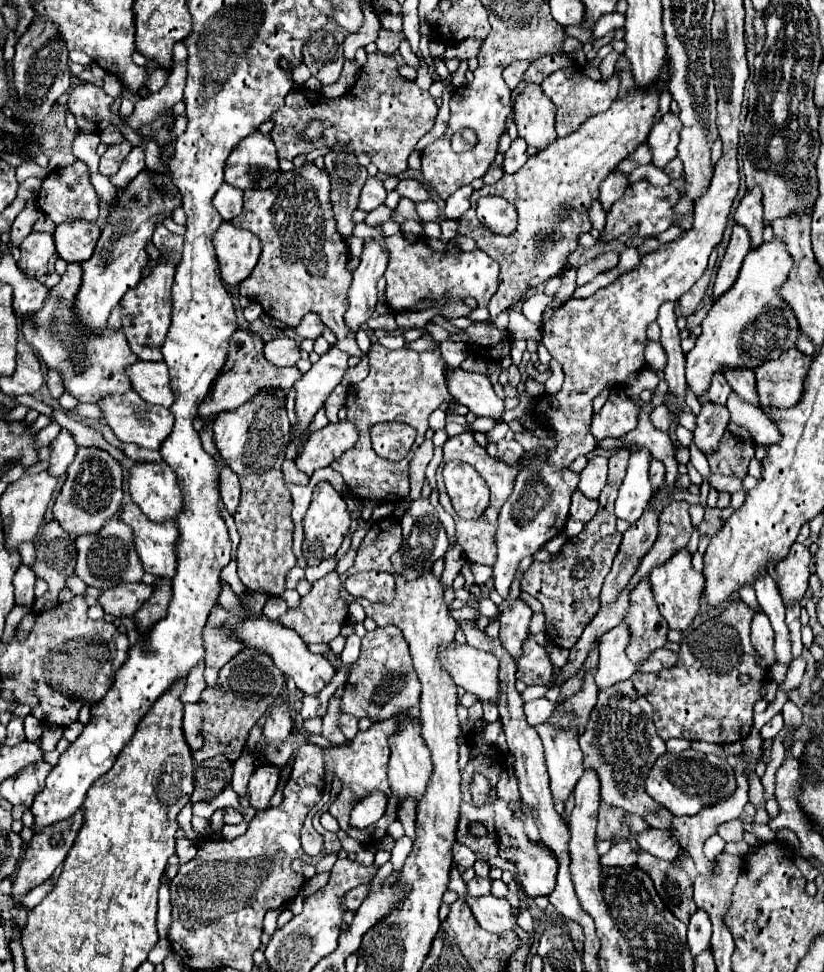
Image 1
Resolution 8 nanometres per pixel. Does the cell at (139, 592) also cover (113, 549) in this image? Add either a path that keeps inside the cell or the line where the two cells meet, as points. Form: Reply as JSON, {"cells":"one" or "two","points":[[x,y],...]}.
{"cells":"two","points":[[102,592],[106,591],[107,589],[110,589],[111,587],[116,587],[121,583],[134,583],[142,581]]}

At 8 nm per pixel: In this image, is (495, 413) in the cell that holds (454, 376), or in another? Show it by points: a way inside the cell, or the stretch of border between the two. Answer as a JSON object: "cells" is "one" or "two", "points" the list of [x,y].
{"cells":"one","points":[[477,390]]}

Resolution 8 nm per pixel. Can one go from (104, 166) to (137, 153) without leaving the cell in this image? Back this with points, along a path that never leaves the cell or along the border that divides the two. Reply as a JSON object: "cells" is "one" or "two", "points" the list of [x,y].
{"cells":"two","points":[[110,178],[111,175],[115,175],[119,171],[125,157],[131,152],[133,147]]}

